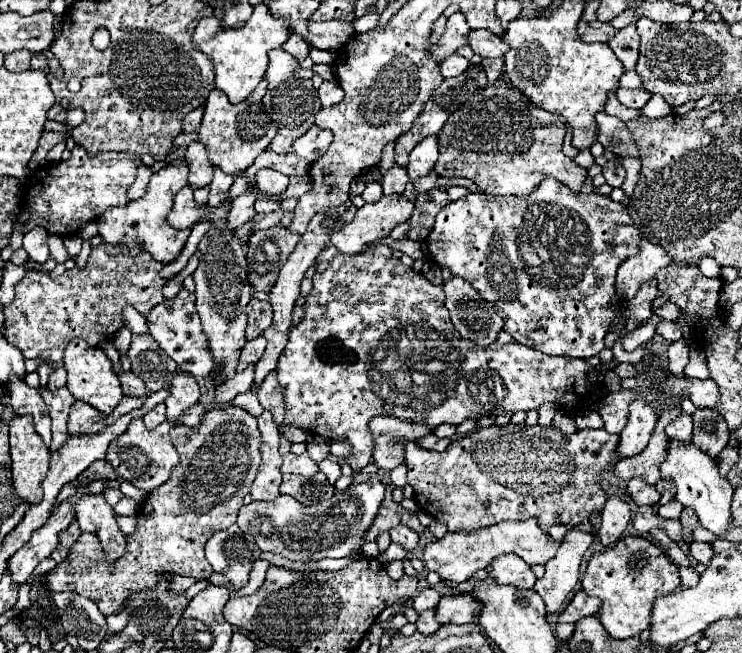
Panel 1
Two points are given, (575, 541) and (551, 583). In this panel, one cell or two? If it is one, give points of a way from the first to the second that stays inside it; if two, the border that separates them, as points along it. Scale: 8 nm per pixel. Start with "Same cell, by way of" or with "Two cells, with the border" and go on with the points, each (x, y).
Same cell, by way of (565, 564)

